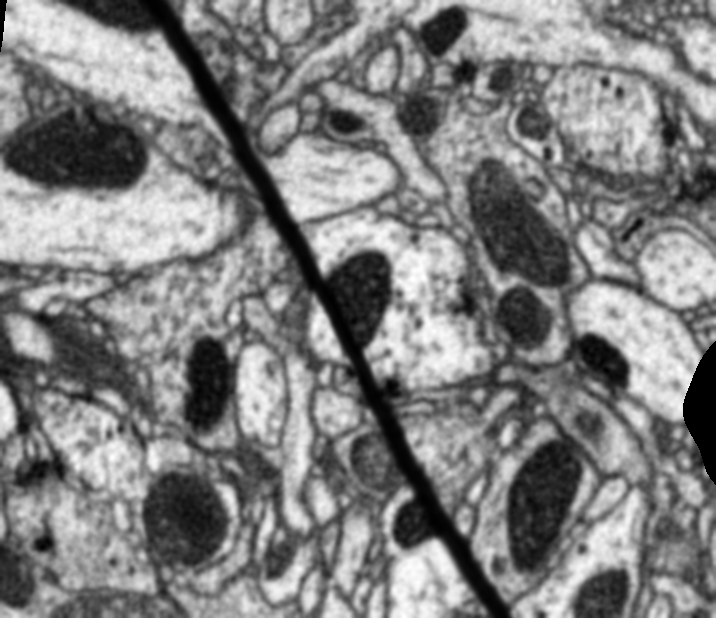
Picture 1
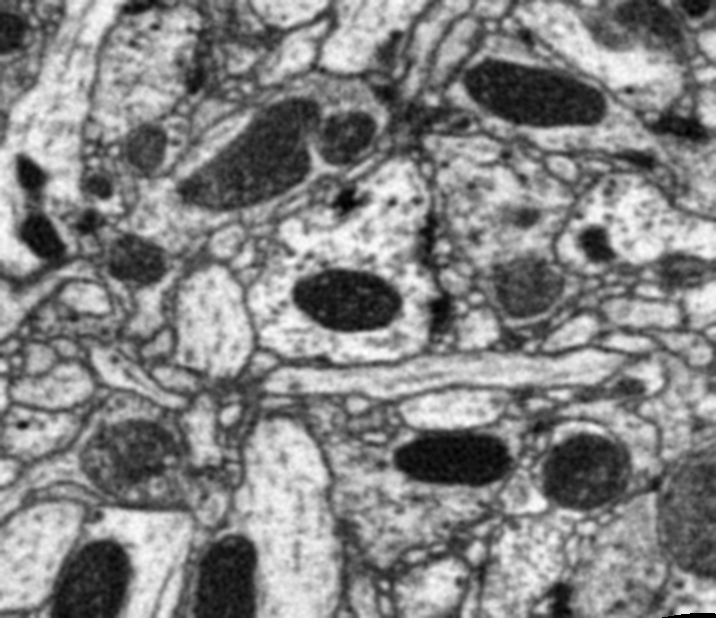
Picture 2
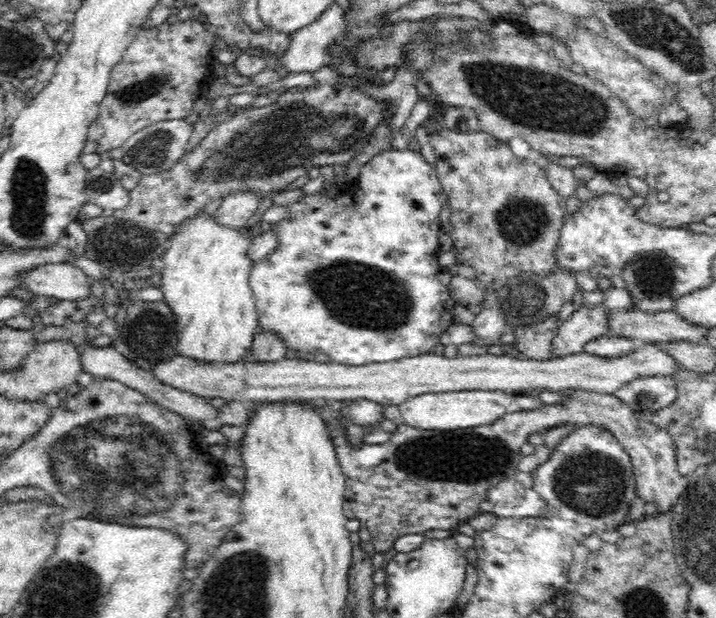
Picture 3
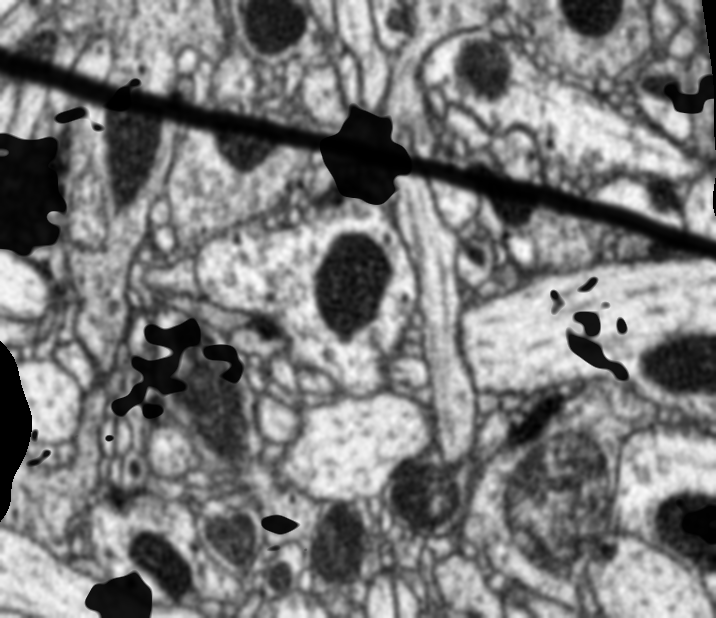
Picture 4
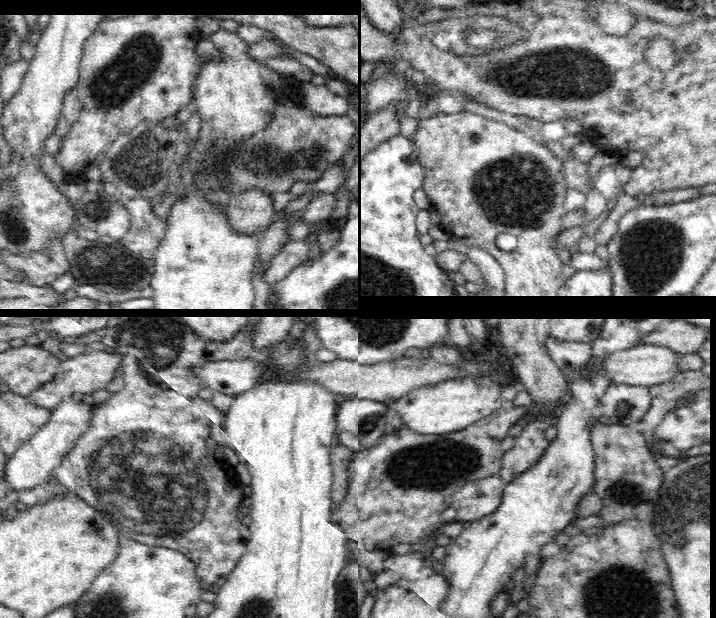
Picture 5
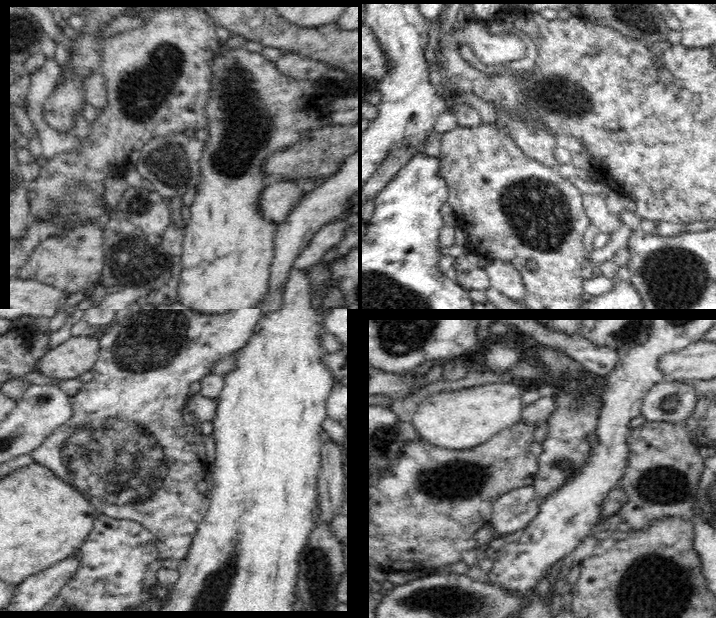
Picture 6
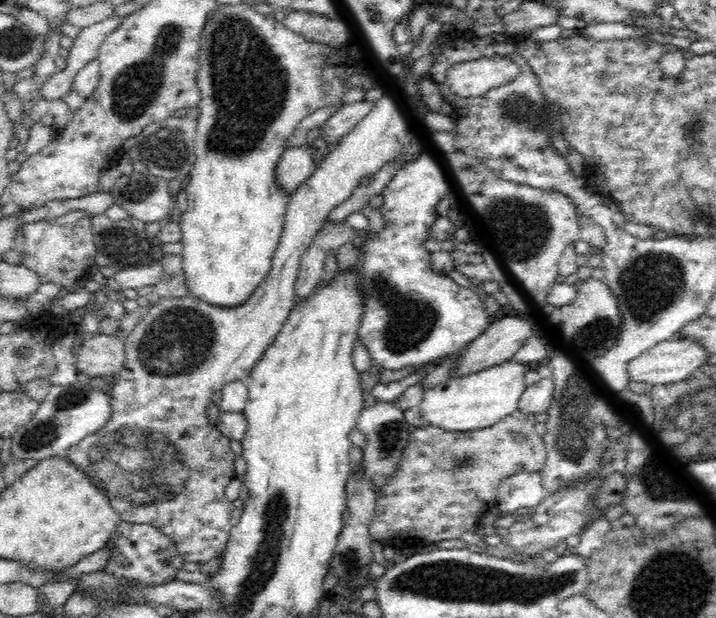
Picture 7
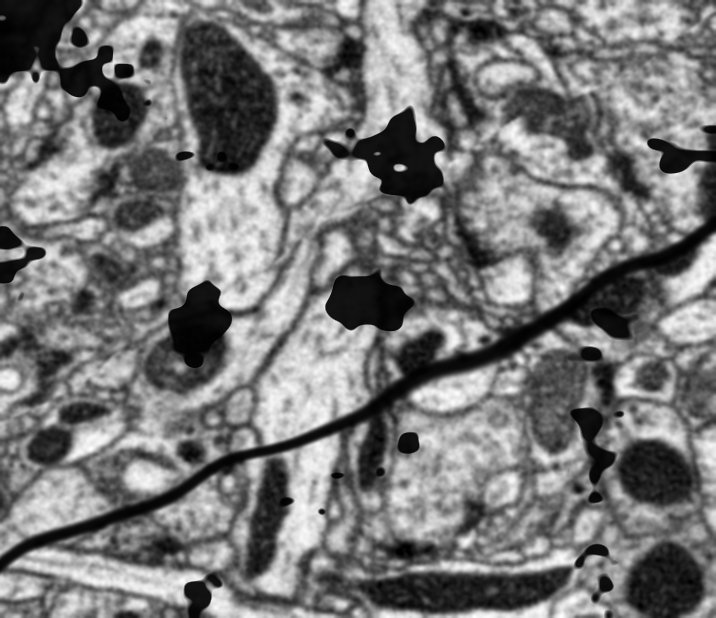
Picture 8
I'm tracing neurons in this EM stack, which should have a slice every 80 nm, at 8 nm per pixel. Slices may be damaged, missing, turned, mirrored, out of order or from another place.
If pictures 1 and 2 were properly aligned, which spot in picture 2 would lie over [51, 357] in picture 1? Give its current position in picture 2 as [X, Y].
[449, 609]

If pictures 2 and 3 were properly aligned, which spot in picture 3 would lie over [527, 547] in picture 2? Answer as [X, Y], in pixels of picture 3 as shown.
[526, 547]

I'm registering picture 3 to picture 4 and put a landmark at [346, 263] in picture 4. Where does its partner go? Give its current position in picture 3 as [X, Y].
[392, 303]

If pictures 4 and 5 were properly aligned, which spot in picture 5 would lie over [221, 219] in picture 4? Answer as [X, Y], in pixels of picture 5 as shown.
[435, 165]

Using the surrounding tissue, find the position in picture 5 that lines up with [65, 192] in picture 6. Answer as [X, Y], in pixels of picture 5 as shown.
[22, 203]

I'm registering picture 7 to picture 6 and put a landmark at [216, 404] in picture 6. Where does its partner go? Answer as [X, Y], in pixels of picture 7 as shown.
[242, 417]

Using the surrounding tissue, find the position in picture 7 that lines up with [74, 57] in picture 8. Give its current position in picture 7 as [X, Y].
[90, 37]

